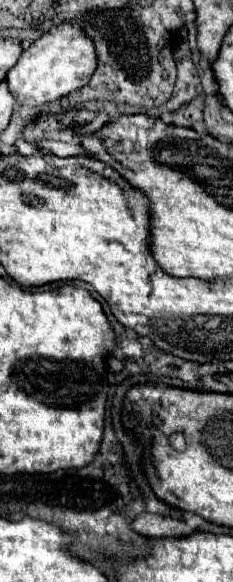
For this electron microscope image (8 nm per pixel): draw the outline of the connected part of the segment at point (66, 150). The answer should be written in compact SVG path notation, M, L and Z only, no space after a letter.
M43 139L37 143L40 149L50 151L58 157L88 156L84 148L79 144L69 144L62 141Z

